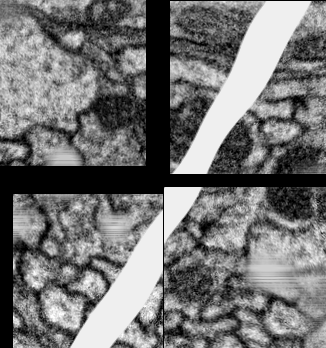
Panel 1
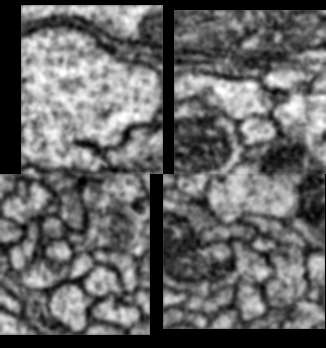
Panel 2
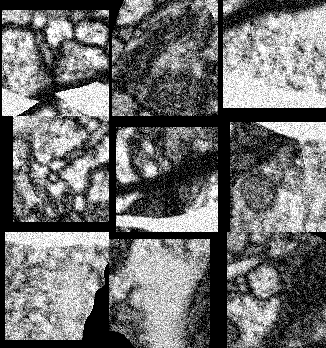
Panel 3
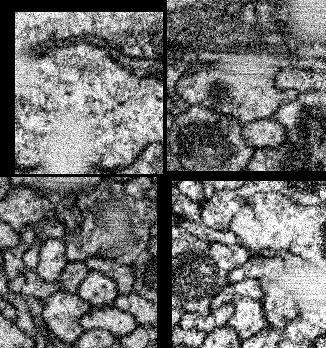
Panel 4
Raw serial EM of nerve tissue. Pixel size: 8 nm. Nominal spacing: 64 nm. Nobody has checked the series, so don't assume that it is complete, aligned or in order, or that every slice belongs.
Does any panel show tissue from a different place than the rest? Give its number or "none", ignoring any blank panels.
3

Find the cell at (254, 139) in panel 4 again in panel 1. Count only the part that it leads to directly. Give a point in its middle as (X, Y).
(279, 133)

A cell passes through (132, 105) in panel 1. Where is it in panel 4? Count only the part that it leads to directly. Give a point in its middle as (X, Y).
(158, 165)

